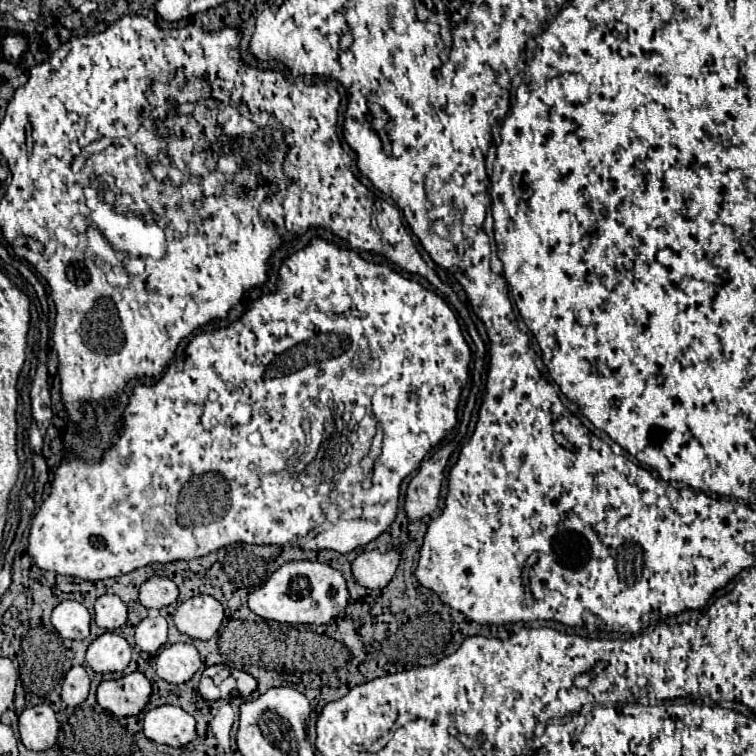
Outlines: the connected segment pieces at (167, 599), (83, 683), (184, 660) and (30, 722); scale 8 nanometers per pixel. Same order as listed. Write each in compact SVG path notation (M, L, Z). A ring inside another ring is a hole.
M152 577L140 587L140 603L146 609L162 609L178 599L178 587L166 577Z
M72 667L66 673L64 685L62 685L62 701L74 709L86 701L88 691L90 691L90 679L84 667Z
M178 643L160 651L156 657L156 673L160 679L172 685L182 685L192 679L192 675L200 669L202 661L194 645Z
M48 705L24 709L20 715L20 741L30 751L46 751L58 743L60 725L56 713Z

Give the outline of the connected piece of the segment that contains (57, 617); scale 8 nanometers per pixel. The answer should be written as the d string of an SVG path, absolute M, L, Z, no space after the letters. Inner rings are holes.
M62 601L52 611L52 625L64 639L84 641L90 635L90 613L78 601Z

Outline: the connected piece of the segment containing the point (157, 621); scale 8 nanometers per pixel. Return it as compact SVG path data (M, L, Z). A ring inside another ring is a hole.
M152 615L136 625L136 645L144 653L156 653L168 637L168 623L162 615Z

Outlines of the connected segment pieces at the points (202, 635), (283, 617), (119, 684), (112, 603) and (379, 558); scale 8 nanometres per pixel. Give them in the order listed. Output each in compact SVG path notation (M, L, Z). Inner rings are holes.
M210 595L186 599L184 603L178 605L174 613L174 625L178 627L178 631L200 641L212 639L218 633L222 619L224 609L220 601L216 601Z
M290 561L248 597L248 607L262 619L288 625L326 625L348 605L348 589L340 571L326 563Z
M130 673L122 679L104 681L98 687L98 705L116 717L136 717L150 701L152 683L142 673Z
M104 595L104 597L98 597L96 599L96 605L94 605L94 619L96 619L96 625L106 629L106 631L114 631L114 629L120 629L126 625L128 621L128 611L126 611L126 605L120 601L120 597L116 595Z
M392 545L386 551L372 549L368 553L360 553L352 561L352 577L358 585L366 589L384 589L394 577L400 563L400 549Z

